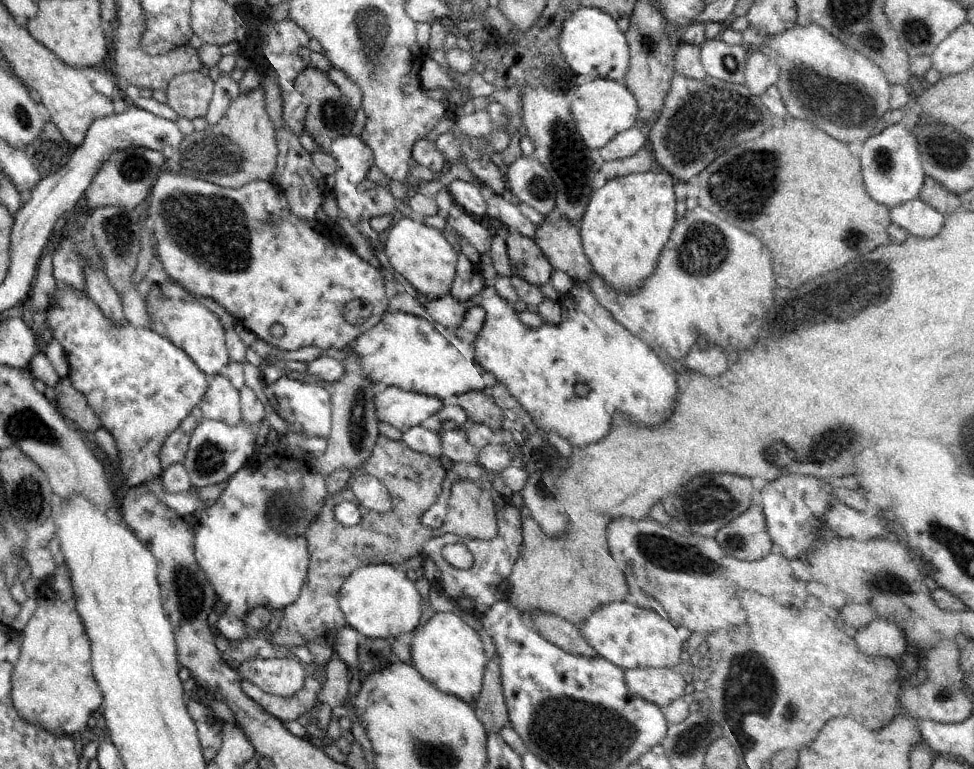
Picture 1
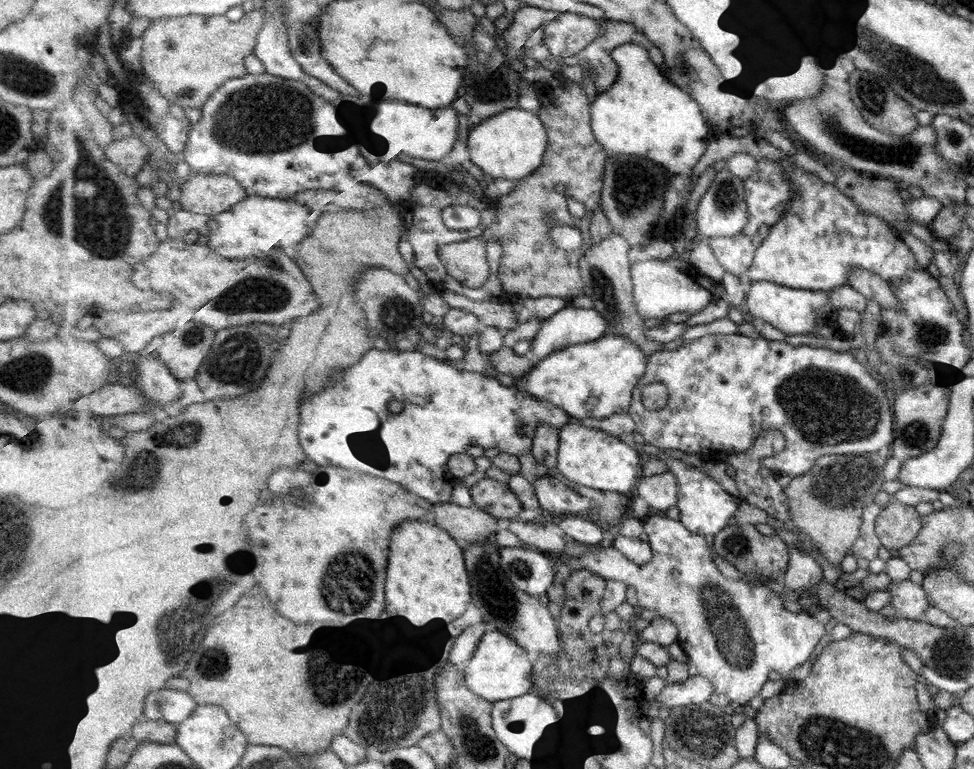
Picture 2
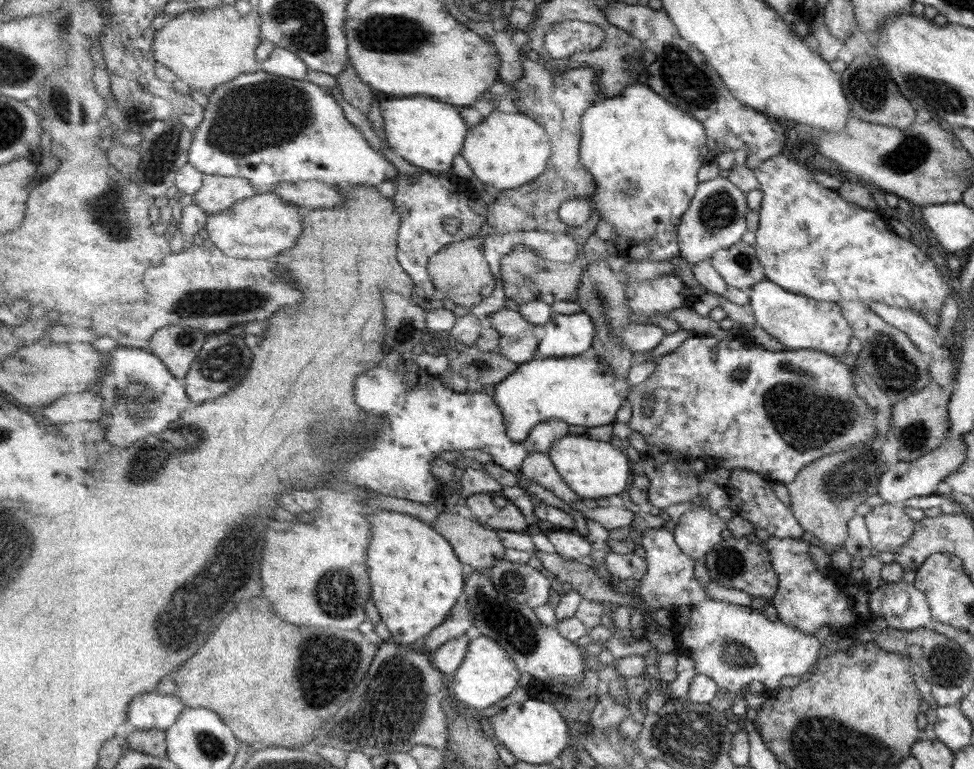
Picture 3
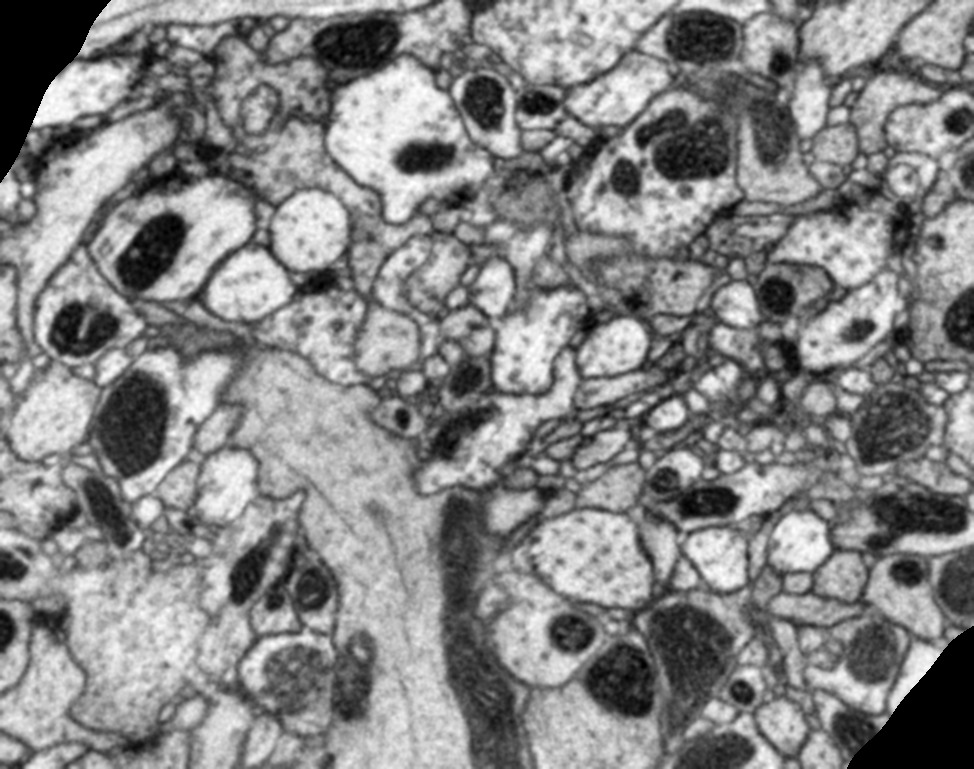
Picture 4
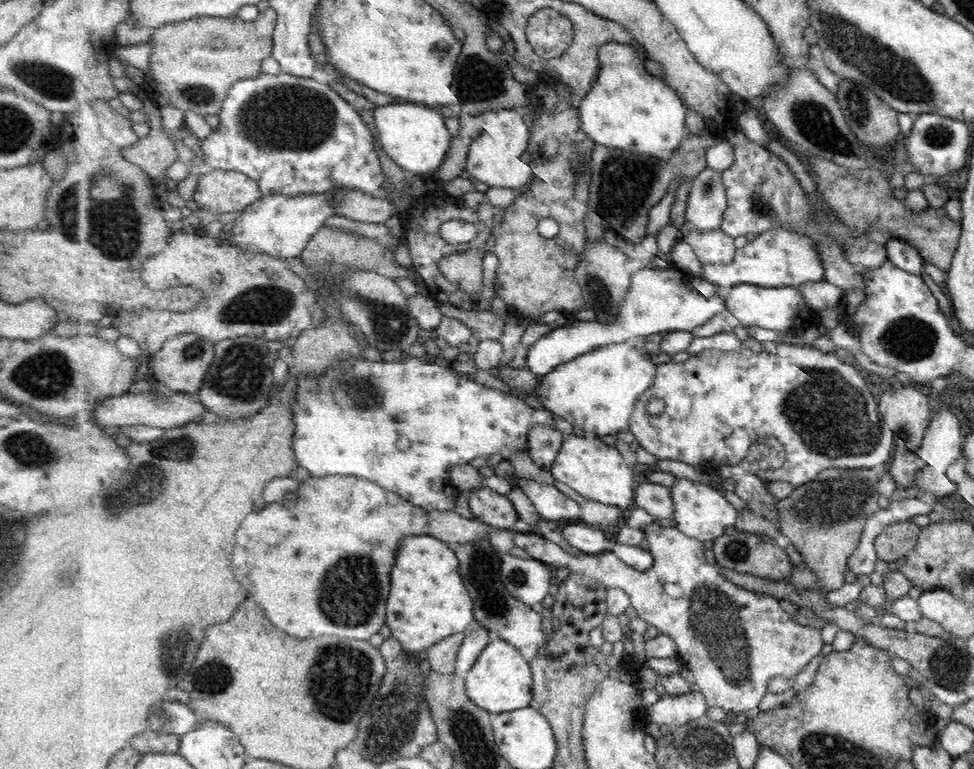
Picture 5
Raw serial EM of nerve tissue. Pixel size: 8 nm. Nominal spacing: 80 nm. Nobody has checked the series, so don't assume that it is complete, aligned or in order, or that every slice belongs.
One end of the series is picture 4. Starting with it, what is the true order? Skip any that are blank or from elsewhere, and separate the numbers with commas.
4, 3, 1, 2, 5

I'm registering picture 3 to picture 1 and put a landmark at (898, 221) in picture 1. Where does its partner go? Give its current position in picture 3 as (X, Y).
(173, 700)

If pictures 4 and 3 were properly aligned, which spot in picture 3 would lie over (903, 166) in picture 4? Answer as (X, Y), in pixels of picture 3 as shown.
(907, 595)

